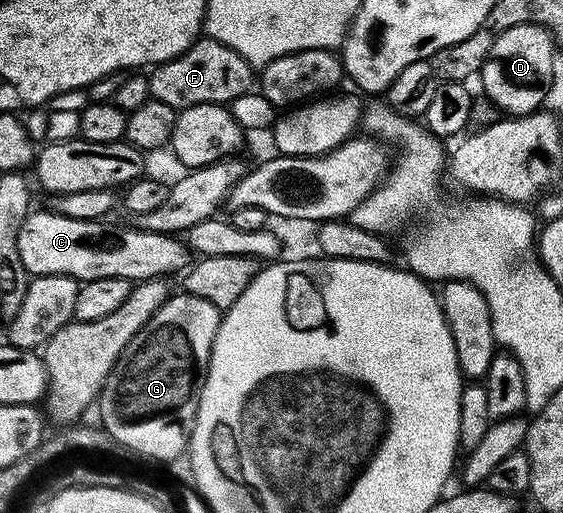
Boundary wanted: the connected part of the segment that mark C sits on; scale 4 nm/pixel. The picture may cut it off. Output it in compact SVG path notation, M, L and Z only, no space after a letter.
M50 209L30 211L18 234L18 250L28 275L67 276L80 282L119 277L132 282L160 279L188 267L189 249L176 235L111 226L106 221L73 219Z

